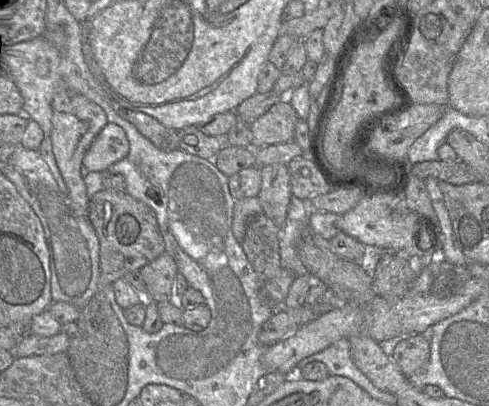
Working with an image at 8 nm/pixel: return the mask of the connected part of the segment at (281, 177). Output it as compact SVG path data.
M276 163L259 168L261 188L257 198L265 215L281 229L285 223L292 196L288 166Z

